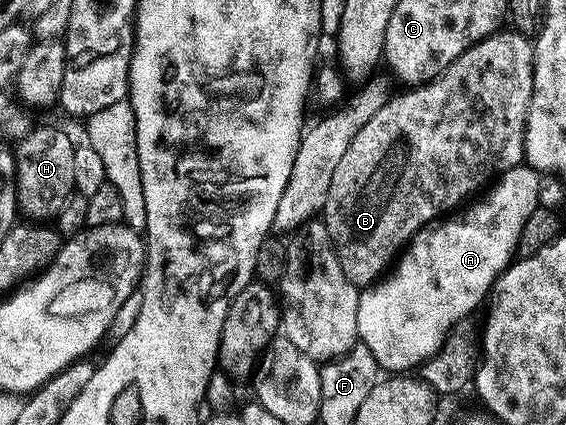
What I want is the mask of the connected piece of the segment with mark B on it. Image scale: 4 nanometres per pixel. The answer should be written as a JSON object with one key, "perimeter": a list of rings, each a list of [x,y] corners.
{"perimeter":[[[512,28],[500,29],[461,52],[449,68],[430,82],[391,96],[356,134],[333,174],[321,213],[335,255],[354,286],[366,288],[378,282],[417,231],[458,211],[500,175],[524,165],[534,59],[535,47],[530,37]]]}

